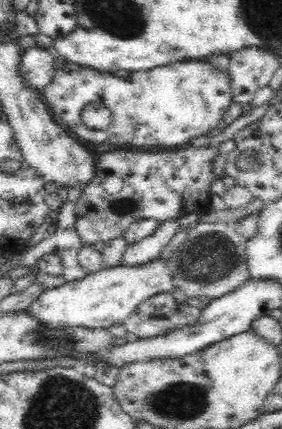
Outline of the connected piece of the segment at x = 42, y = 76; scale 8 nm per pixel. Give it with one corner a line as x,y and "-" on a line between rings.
32,46
24,50
21,69
25,85
43,90
55,77
56,59
45,47

